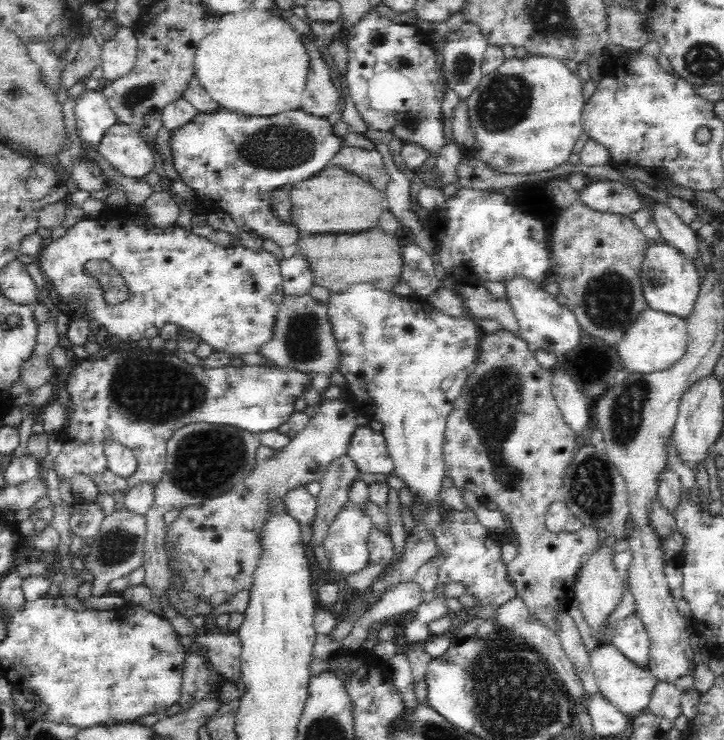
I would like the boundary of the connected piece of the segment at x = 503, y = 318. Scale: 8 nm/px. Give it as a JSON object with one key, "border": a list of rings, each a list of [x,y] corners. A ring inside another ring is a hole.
{"border":[[[482,285],[468,289],[468,307],[476,317],[497,320],[502,325],[502,329],[512,331],[512,334],[522,338],[518,320],[510,304],[505,300],[492,298]]]}

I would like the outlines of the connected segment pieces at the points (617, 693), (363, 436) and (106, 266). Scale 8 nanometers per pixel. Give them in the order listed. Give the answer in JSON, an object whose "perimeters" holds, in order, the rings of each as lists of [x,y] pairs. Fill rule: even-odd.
{"perimeters":[[[[606,643],[596,647],[589,654],[592,668],[598,683],[599,691],[620,710],[631,717],[646,709],[651,701],[654,689],[659,680],[652,674],[648,665],[640,666],[637,662],[630,660],[621,650],[612,643]]],[[[369,424],[360,425],[351,436],[347,455],[356,462],[362,474],[393,474],[383,431],[374,431]]],[[[99,259],[86,263],[86,273],[98,278],[106,294],[106,301],[110,305],[125,302],[129,296],[129,287],[116,268],[108,260]]]]}

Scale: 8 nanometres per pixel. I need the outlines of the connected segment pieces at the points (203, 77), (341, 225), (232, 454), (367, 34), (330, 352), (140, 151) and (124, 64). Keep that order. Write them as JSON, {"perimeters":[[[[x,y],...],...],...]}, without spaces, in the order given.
{"perimeters":[[[[240,11],[224,15],[214,30],[198,42],[195,68],[195,76],[206,94],[223,109],[247,117],[270,116],[301,108],[307,81],[308,56],[302,47],[301,34],[284,19],[270,13]]],[[[328,165],[321,173],[308,180],[296,183],[289,187],[291,198],[291,211],[293,221],[297,230],[302,236],[306,234],[326,234],[326,233],[359,233],[368,228],[378,226],[382,210],[387,206],[385,193],[376,190],[370,181],[342,168],[341,166]]],[[[195,422],[179,428],[167,442],[165,472],[160,476],[155,486],[155,495],[150,510],[145,514],[147,518],[147,537],[143,553],[143,568],[145,578],[143,585],[158,598],[163,616],[174,627],[178,636],[186,638],[197,637],[205,630],[198,629],[184,614],[181,614],[168,598],[168,588],[171,587],[168,578],[168,563],[163,550],[165,542],[163,516],[168,510],[183,509],[189,506],[200,505],[204,501],[218,498],[226,494],[234,485],[242,482],[258,464],[254,456],[261,445],[259,436],[222,424]]],[[[370,6],[370,10],[354,23],[347,36],[347,70],[345,71],[347,89],[355,102],[355,107],[366,121],[370,131],[390,132],[401,138],[402,142],[417,142],[435,154],[444,145],[443,133],[443,94],[438,83],[438,74],[434,50],[426,44],[422,36],[421,25],[396,23],[382,16]]],[[[283,292],[271,327],[271,338],[256,349],[264,358],[264,365],[260,367],[292,369],[306,374],[326,374],[329,377],[339,372],[345,352],[338,345],[336,331],[329,316],[328,304],[314,300],[310,292],[299,296]]],[[[127,124],[111,126],[97,147],[122,176],[144,179],[152,170],[160,171],[152,147]]],[[[118,26],[113,40],[101,45],[101,66],[104,79],[123,77],[134,69],[137,61],[137,38],[131,27]]]]}

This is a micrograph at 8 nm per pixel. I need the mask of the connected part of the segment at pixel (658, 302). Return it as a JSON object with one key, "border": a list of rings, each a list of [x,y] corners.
{"border":[[[651,242],[642,264],[643,296],[649,309],[670,314],[680,319],[688,318],[694,310],[700,294],[700,272],[698,268],[674,247],[666,243]]]}

